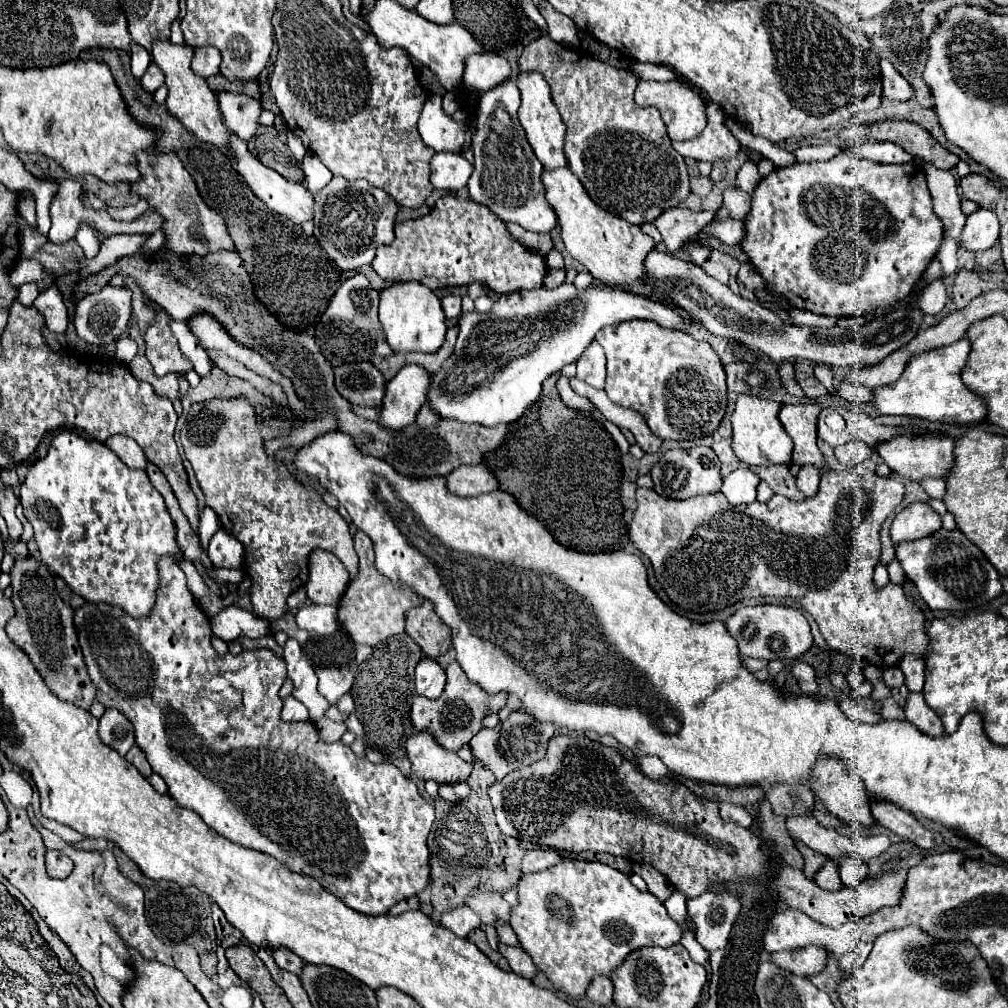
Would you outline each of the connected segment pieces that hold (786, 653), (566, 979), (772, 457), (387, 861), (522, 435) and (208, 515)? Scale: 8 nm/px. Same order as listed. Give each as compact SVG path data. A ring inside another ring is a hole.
M757 605L741 607L735 615L725 621L729 635L737 641L739 653L743 657L757 657L765 661L793 661L795 657L807 653L813 645L809 623L799 609L783 605Z
M571 859L559 861L545 871L531 873L521 879L519 905L511 909L511 927L533 963L571 999L583 997L593 975L609 975L609 971L619 967L631 951L647 945L671 947L683 937L683 927L669 917L663 903L655 895L639 891L627 875L597 861L587 863Z
M739 395L737 407L733 411L731 423L733 423L733 453L739 457L739 461L751 465L751 467L769 467L769 465L787 465L791 463L791 451L793 441L785 433L783 425L777 421L781 405L763 399L757 395Z
M161 559L157 563L161 567L161 587L157 587L157 599L153 605L153 611L147 615L147 619L133 619L129 613L121 611L121 607L105 605L105 603L85 603L83 607L75 609L75 627L79 635L79 645L83 651L83 657L87 661L87 669L91 675L93 685L97 687L97 701L103 703L105 707L115 707L119 709L135 727L135 741L145 751L149 765L153 773L159 773L161 779L169 787L169 795L185 809L193 809L211 829L217 833L225 835L237 845L273 855L277 861L281 861L285 867L289 867L295 873L313 877L321 885L325 885L335 897L339 897L345 905L351 909L365 913L365 915L383 915L389 911L391 905L399 903L401 899L413 897L421 893L429 885L429 849L427 849L427 835L431 831L433 819L435 819L435 807L433 801L423 799L415 787L415 783L405 777L391 761L383 761L381 765L375 765L367 759L357 757L351 747L343 743L323 743L317 735L317 729L313 723L285 723L279 719L283 701L279 699L279 689L283 681L287 679L287 669L285 661L279 659L275 653L269 649L245 649L241 655L219 655L213 645L211 645L211 627L207 615L195 605L195 599L191 591L187 589L187 581L183 571L173 563L173 559ZM214 693L219 699L231 703L231 705L241 705L231 707L229 711L223 709L223 701L213 701Z
M557 375L545 379L543 395L539 395L539 399L525 411L525 415L521 415L521 419L515 421L515 425L511 425L505 443L497 447L497 451L485 455L483 465L497 475L499 489L513 495L523 511L539 519L557 543L581 553L623 549L629 535L623 523L623 505L619 499L619 485L623 477L619 449L607 429L599 425L591 413L575 411L561 401L555 383Z
M205 509L201 513L201 519L199 519L199 529L197 529L197 537L199 537L199 545L201 549L205 551L207 549L207 543L209 539L213 537L213 531L219 529L219 523L217 523L217 515L213 509Z

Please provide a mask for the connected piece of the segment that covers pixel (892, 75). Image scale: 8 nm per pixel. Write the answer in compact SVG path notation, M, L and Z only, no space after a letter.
M881 59L881 81L883 81L883 97L891 101L907 101L913 97L913 87L897 73L897 69L887 61Z

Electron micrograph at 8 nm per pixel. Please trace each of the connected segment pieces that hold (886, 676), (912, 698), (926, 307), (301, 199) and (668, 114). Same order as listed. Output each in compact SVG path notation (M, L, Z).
M897 666L887 667L883 670L883 681L889 688L903 685L904 679L902 671Z
M909 693L907 703L905 703L905 715L907 721L913 723L917 729L921 729L929 737L941 737L945 735L943 723L937 717L937 713L925 703L921 693Z
M937 279L928 284L913 303L917 303L921 307L921 311L927 315L939 315L945 307L947 299L948 293L943 285L943 279Z
M229 133L231 137L231 153L237 153L235 155L235 169L243 175L243 179L247 181L249 189L267 205L267 209L291 219L293 223L301 225L305 221L311 221L313 219L313 195L307 187L303 187L301 183L291 183L287 181L285 177L281 177L277 171L261 165L249 151L247 151L247 143L241 141L239 137L235 137L233 133Z
M639 79L637 89L635 89L635 103L639 107L647 107L653 105L659 109L665 127L667 127L667 135L671 139L679 139L679 141L687 141L687 139L695 139L697 135L701 135L701 131L707 125L707 117L705 117L705 103L703 99L685 83L659 83L659 81L643 81Z

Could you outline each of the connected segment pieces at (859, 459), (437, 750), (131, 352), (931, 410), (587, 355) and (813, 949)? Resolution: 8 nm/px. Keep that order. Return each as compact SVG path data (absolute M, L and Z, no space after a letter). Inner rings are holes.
M849 441L835 449L835 457L839 459L839 463L843 463L847 467L855 467L855 465L865 463L869 459L871 451L873 449L869 445L865 445L863 441Z
M419 731L407 739L407 755L413 773L423 781L433 779L437 783L457 783L465 781L471 773L473 763L463 761L457 753L445 751L435 743L429 731Z
M117 341L117 353L115 353L115 357L121 363L127 365L135 355L137 355L137 343L135 341Z
M965 337L953 345L913 357L905 367L905 373L893 385L873 391L873 405L881 415L909 415L939 423L955 421L961 425L983 423L987 417L987 403L977 397L977 393L973 393L961 379L961 371L967 363L969 353L971 343Z
M593 341L577 359L577 377L595 389L605 385L605 355L601 345Z
M809 945L793 951L779 951L771 955L771 961L781 969L787 969L801 977L811 977L821 973L827 967L827 951L825 947Z

